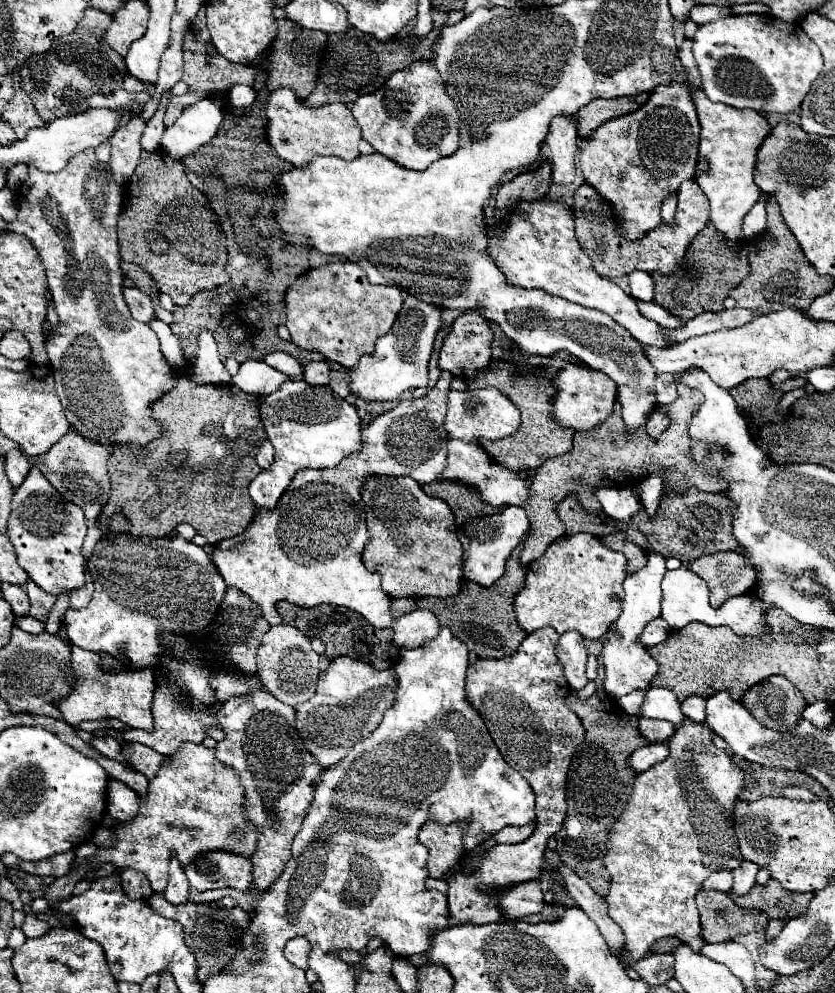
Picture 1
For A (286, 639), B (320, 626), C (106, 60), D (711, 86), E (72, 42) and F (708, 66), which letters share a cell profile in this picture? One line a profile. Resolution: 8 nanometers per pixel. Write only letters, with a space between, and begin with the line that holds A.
A
B
C E
D F

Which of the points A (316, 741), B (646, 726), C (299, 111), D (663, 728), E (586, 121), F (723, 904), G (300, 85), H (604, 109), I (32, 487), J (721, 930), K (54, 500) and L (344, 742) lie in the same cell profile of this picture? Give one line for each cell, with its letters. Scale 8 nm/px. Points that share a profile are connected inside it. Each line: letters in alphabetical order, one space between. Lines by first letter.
A L
B D
C
E H
F J
G
I K

